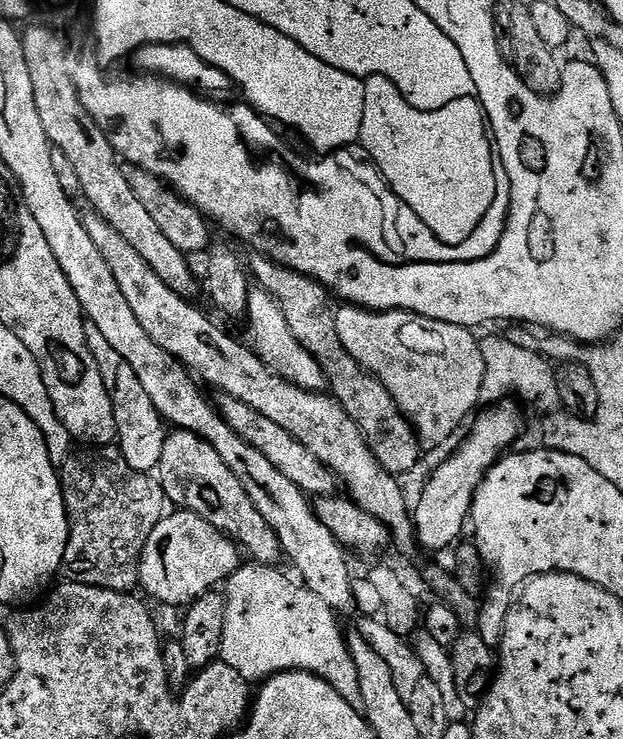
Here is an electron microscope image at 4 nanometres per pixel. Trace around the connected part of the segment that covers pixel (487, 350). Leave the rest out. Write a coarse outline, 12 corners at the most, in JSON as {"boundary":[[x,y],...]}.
{"boundary":[[503,335],[480,349],[481,401],[519,398],[548,414],[560,395],[539,351]]}

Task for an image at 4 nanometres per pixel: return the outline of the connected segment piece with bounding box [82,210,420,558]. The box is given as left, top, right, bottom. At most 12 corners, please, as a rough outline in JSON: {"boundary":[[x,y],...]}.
{"boundary":[[82,219],[142,330],[193,377],[282,426],[419,554],[399,479],[336,399],[267,368]]}

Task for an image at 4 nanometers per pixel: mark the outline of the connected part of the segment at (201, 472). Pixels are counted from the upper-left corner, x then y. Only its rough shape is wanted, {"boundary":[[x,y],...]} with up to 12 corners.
{"boundary":[[192,432],[165,435],[167,503],[198,514],[249,561],[280,543],[242,482]]}

